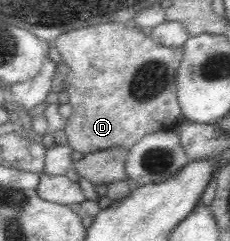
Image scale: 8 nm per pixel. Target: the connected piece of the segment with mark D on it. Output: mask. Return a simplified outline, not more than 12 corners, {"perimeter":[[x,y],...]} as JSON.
{"perimeter":[[119,22],[63,33],[82,157],[181,119],[184,47]]}

